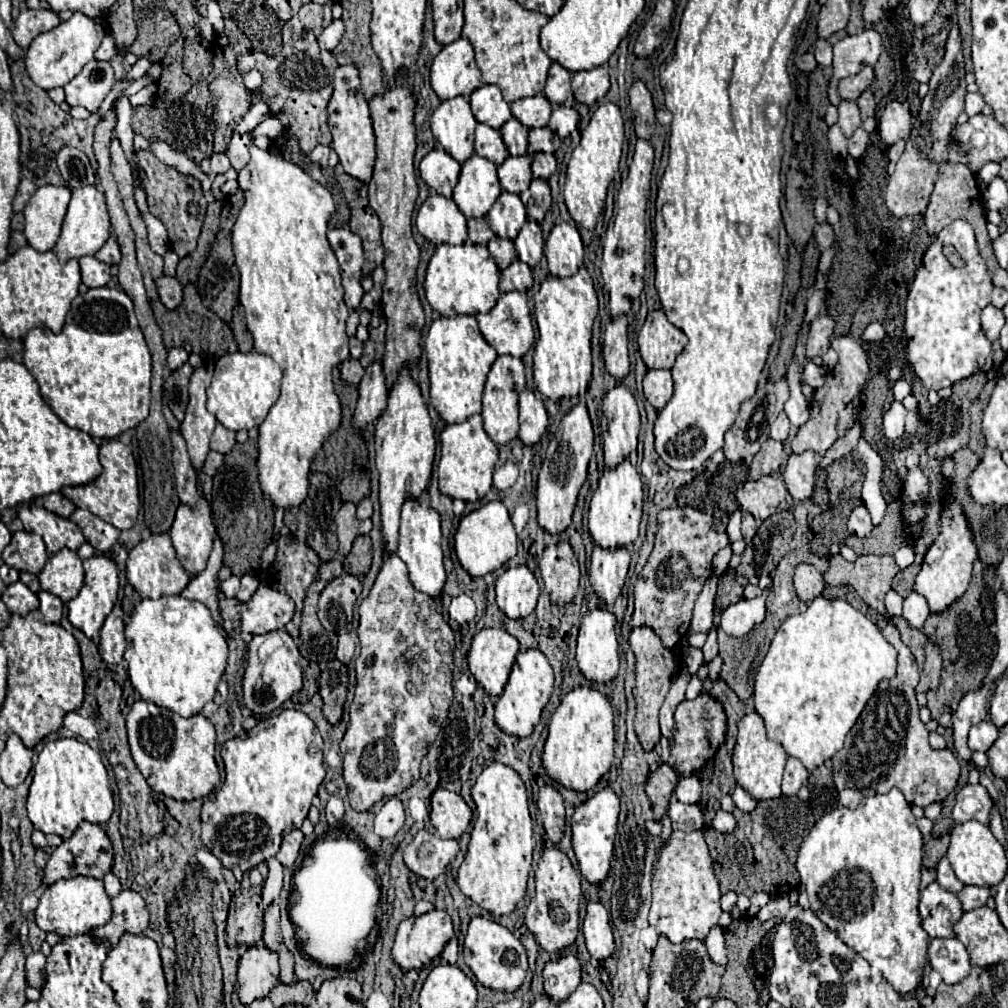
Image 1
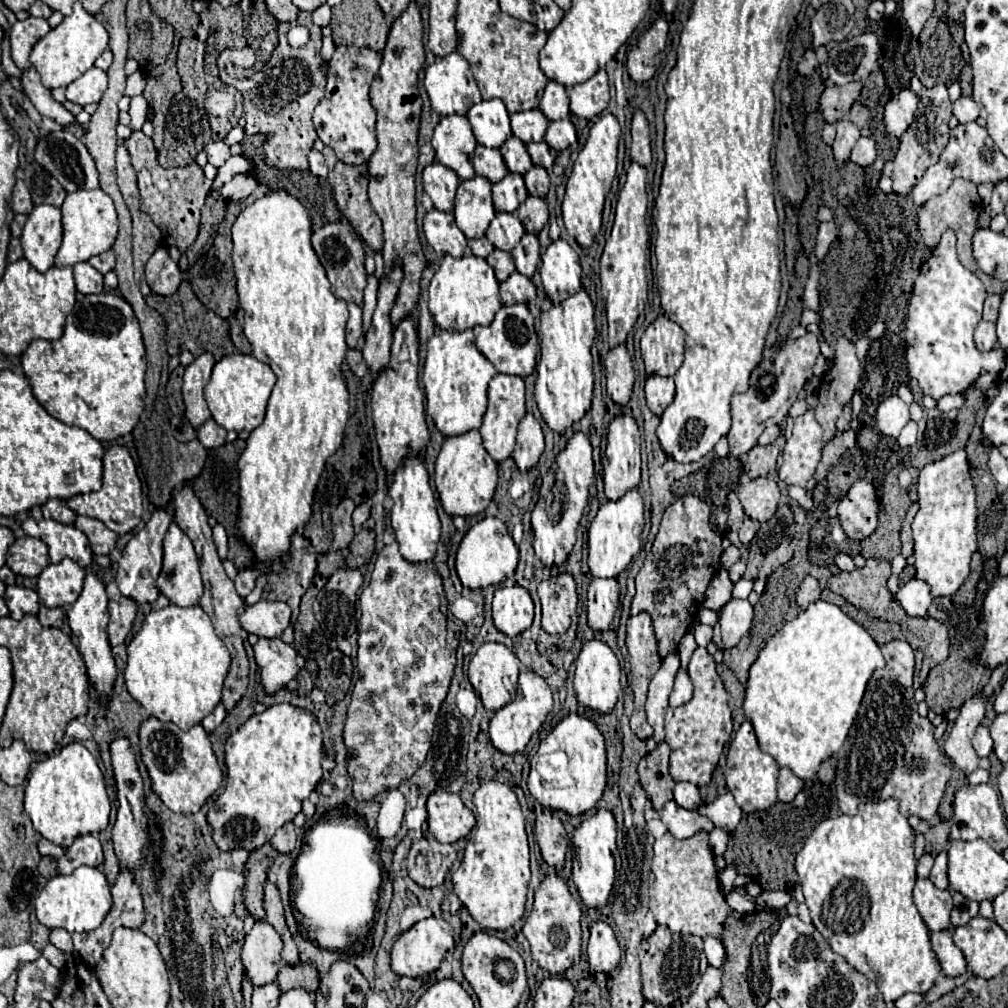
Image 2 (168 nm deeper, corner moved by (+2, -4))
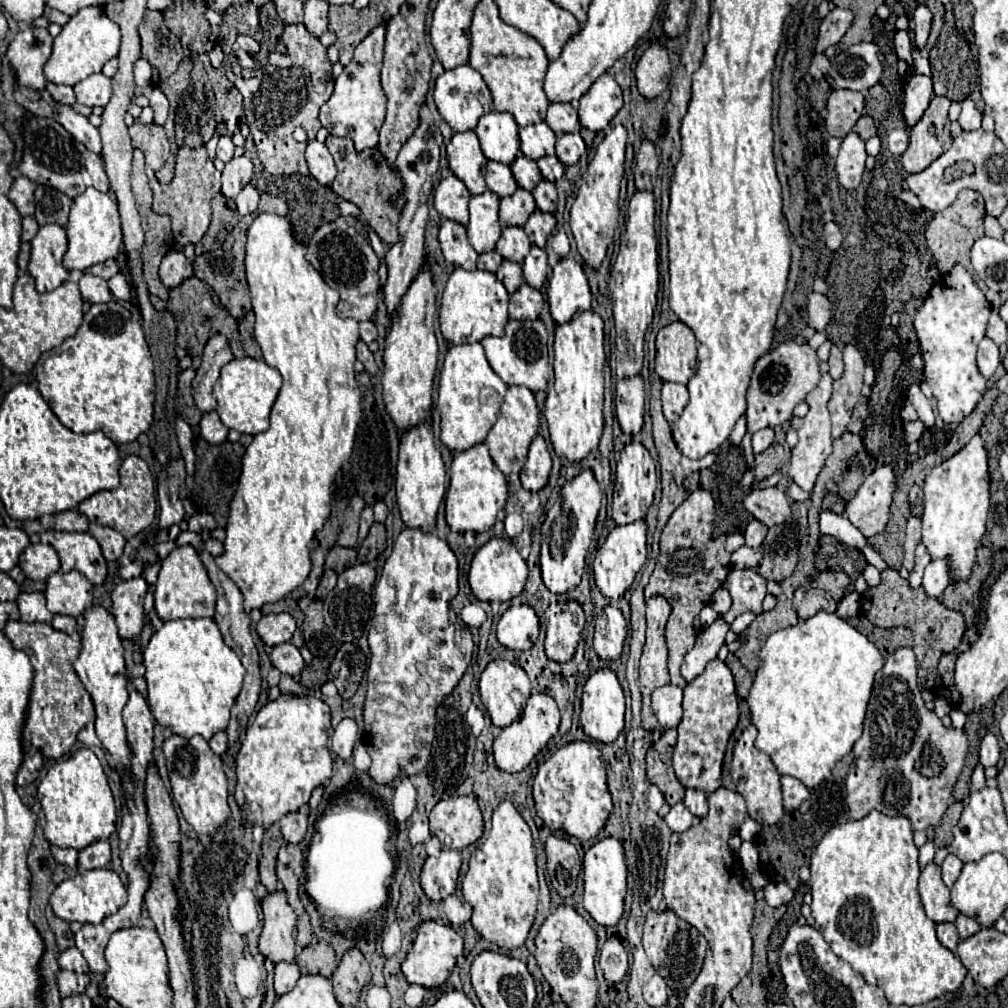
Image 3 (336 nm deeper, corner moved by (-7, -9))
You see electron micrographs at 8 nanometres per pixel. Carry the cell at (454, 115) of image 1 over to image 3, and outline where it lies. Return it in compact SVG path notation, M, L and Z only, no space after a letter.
M474 131L454 133L446 145L446 157L452 173L464 181L464 185L472 195L486 191L486 185L484 185L486 157L480 149L480 143Z

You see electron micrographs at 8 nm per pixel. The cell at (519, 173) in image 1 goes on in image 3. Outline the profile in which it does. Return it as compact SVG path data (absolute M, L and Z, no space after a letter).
M518 187L514 195L502 197L500 201L500 221L504 225L524 225L530 217L530 213L536 209L534 197L530 191Z

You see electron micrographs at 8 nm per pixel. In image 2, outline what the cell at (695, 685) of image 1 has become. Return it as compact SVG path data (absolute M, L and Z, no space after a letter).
M679 668L677 676L675 676L675 688L671 692L669 704L671 706L681 706L685 702L689 702L689 698L693 696L693 684L689 678L689 672L685 668Z

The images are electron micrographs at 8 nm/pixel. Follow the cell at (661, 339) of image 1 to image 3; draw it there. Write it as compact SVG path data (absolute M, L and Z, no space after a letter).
M676 321L656 335L656 373L662 381L688 383L696 371L696 339L690 327Z

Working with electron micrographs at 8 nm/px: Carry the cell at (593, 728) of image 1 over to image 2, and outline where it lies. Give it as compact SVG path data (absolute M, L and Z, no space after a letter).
M569 714L557 724L547 738L541 740L541 746L531 761L531 772L527 788L531 796L549 810L561 810L569 816L579 816L589 812L601 798L607 782L605 774L605 738L597 730L595 722L581 716Z

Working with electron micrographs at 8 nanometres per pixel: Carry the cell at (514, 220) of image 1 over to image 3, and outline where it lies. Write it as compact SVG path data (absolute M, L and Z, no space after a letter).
M504 227L502 235L496 243L496 251L510 261L522 263L526 253L530 251L530 239L522 227Z

